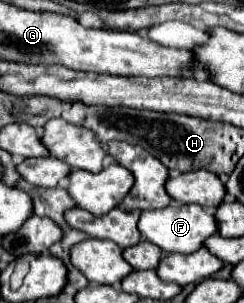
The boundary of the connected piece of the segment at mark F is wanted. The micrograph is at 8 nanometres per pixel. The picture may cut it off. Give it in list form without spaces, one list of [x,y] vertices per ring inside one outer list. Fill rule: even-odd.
[[[171,202],[169,206],[161,210],[145,210],[139,218],[139,232],[145,240],[159,246],[163,252],[179,252],[179,254],[191,254],[203,246],[203,242],[217,232],[217,222],[213,214],[209,214],[205,208],[197,204],[181,204]]]

